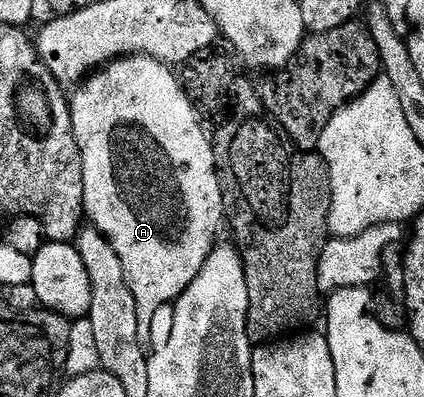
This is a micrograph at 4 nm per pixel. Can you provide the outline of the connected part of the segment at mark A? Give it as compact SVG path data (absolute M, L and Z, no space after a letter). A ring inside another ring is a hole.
M135 54L114 58L105 66L99 67L77 89L78 93L72 96L72 111L74 113L74 137L78 139L78 145L82 148L82 169L85 176L86 203L90 216L96 220L95 227L113 245L130 280L132 290L137 302L138 317L140 318L140 334L146 338L150 336L150 327L158 316L158 311L167 304L173 305L178 297L188 290L188 286L200 274L204 262L212 254L212 250L219 243L218 231L222 228L222 184L218 181L220 168L214 165L214 148L210 145L210 136L202 125L203 117L196 107L195 101L186 91L183 81L174 77L175 69L169 64L163 64L161 60L153 56Z

